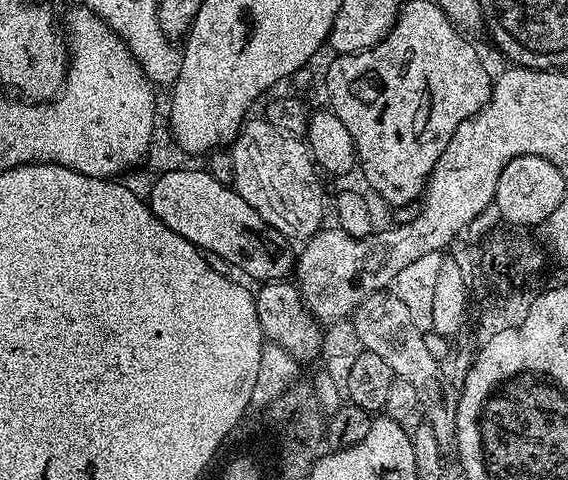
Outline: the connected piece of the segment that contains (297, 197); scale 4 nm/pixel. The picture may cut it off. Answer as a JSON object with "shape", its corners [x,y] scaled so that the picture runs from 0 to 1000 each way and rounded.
{"shape":[[[442,250],[428,263],[403,323],[415,360],[412,396],[488,483],[514,500],[539,500],[562,485],[579,421],[569,415],[565,356],[532,285],[489,271],[468,250]]]}

